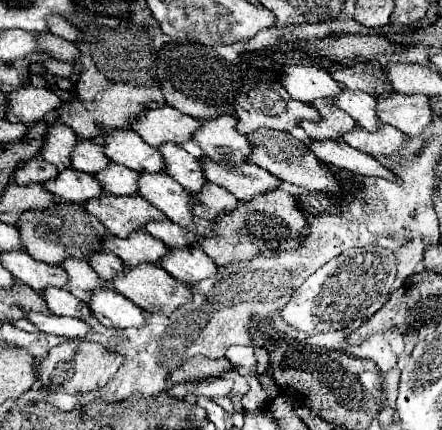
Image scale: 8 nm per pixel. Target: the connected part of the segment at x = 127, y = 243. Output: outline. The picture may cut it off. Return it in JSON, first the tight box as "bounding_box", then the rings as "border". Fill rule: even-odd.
{"bounding_box":[103,231,167,265],"border":[[[135,231],[133,235],[127,235],[123,239],[111,235],[107,243],[103,243],[111,253],[115,253],[123,263],[137,265],[137,263],[159,263],[163,255],[167,255],[167,245],[145,231]]]}

